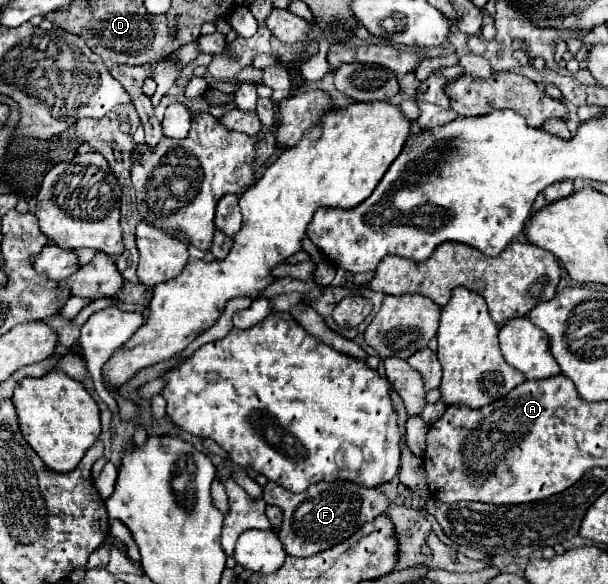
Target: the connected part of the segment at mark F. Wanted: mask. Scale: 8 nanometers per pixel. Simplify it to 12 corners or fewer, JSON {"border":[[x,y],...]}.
{"border":[[273,481],[285,551],[311,557],[385,513],[379,489],[351,481],[291,493]]}

